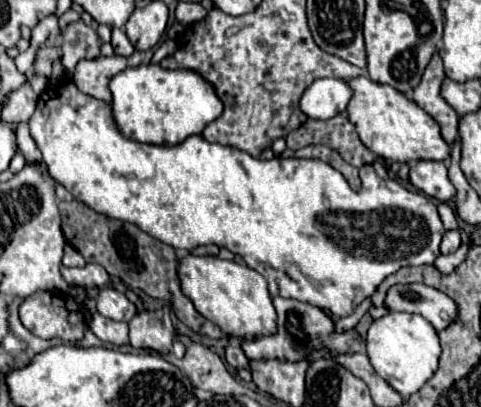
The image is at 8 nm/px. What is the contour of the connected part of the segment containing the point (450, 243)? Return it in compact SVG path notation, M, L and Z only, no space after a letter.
M447 231L443 235L443 241L441 241L441 253L447 255L447 253L453 253L457 247L461 245L461 237L459 237L459 231Z

